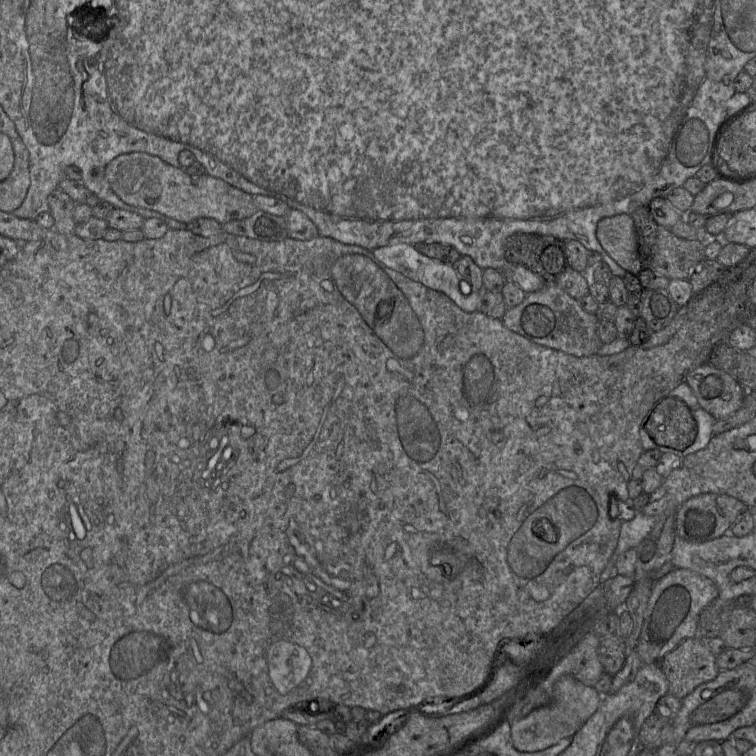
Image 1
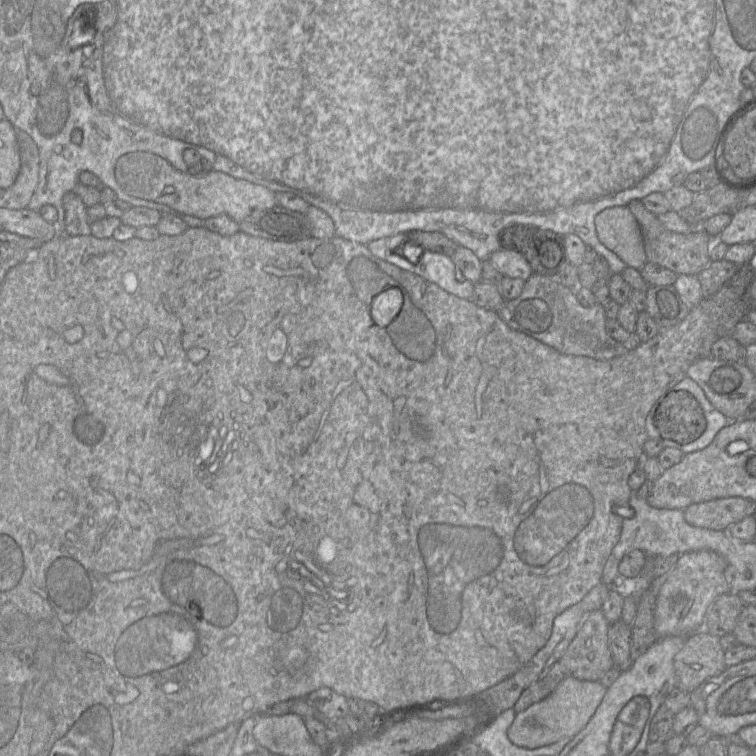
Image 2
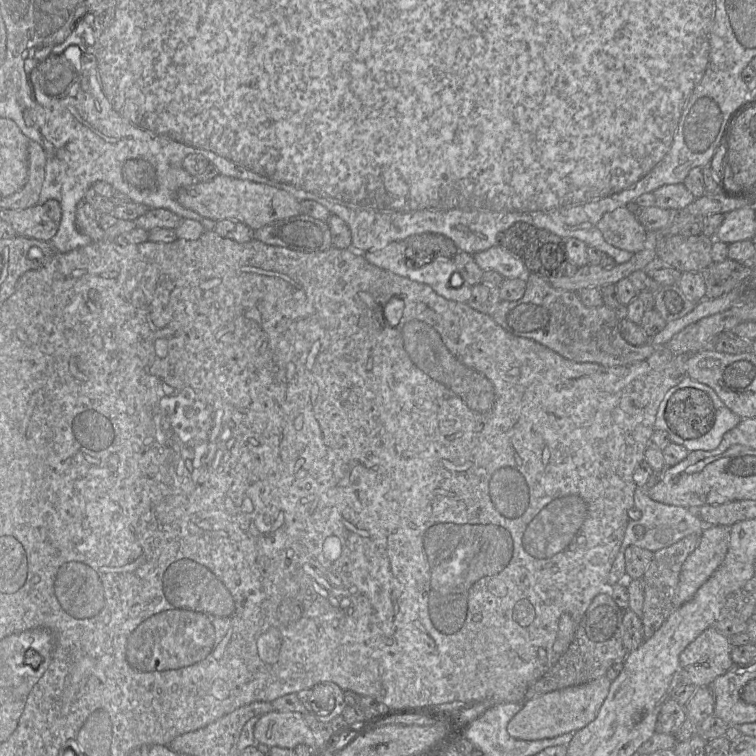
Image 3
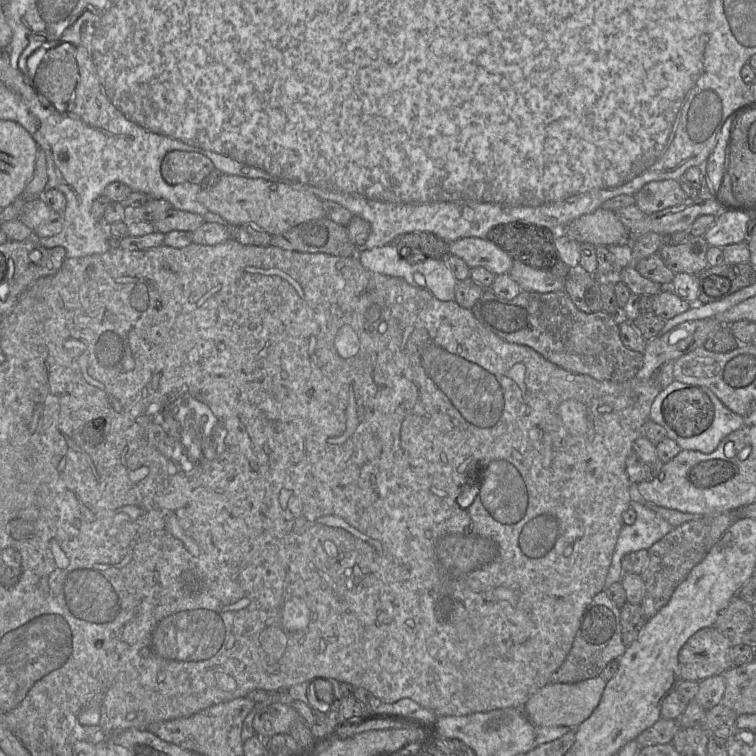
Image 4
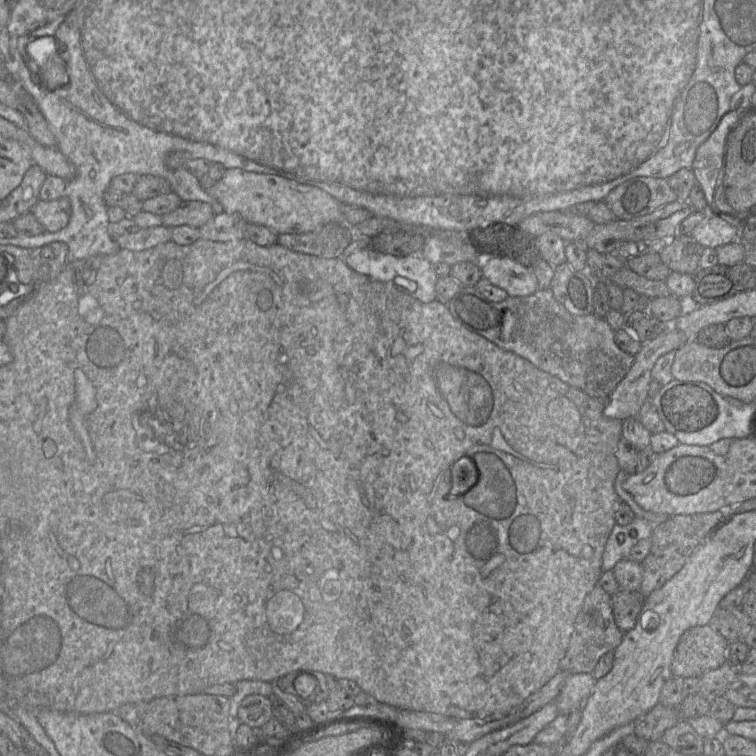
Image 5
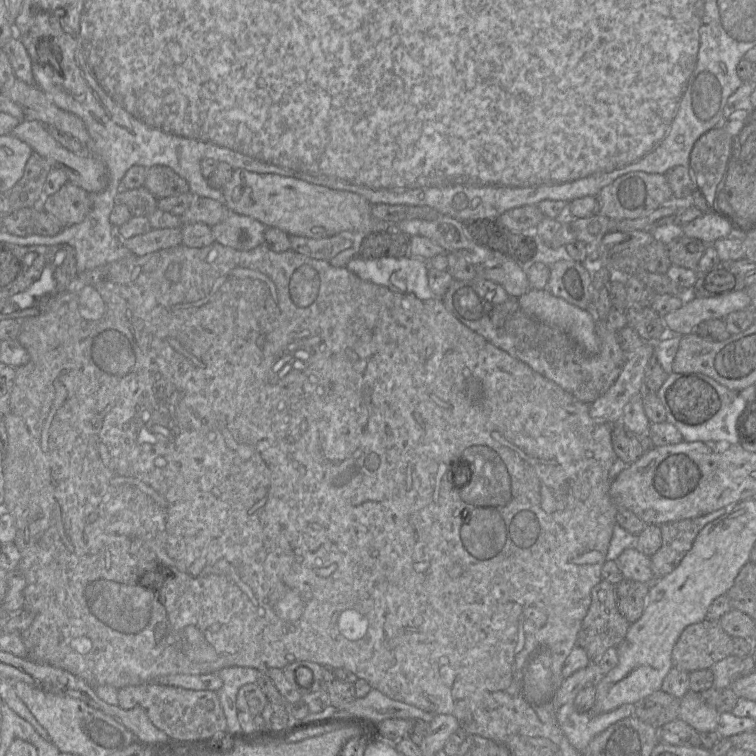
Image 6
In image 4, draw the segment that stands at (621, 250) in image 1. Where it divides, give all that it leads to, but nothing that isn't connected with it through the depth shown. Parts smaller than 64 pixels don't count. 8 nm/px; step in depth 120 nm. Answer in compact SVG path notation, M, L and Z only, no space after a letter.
M599 208L567 224L560 233L577 243L594 246L624 245L629 243L629 231L614 211Z

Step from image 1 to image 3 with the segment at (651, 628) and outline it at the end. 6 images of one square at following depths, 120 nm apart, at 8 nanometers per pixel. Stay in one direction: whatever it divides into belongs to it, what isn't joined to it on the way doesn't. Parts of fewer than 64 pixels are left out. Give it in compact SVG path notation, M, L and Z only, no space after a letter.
M720 525L705 526L697 547L682 565L672 601L674 609L690 601L721 565L728 551L729 528Z

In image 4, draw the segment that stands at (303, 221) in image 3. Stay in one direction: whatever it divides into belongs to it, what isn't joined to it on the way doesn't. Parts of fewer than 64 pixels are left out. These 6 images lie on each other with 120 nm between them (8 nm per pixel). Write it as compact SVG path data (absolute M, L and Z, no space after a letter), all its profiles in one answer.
M329 218L301 223L286 232L272 236L271 246L287 250L358 257L358 247L350 240L347 227Z

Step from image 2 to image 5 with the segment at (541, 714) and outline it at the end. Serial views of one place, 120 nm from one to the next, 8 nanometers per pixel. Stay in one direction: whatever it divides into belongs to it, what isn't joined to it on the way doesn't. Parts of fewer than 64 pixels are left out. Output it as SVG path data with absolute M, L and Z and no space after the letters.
M592 673L570 674L565 685L554 701L559 714L568 715L570 712L583 708L597 682Z

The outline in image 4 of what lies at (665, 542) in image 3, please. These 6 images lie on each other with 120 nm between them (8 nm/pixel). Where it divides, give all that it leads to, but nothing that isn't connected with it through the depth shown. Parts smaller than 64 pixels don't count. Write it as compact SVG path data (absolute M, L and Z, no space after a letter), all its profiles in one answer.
M631 500L630 507L635 510L637 518L632 525L624 524L619 533L611 565L605 580L606 589L613 583L621 581L624 575L622 569L624 555L642 549L648 550L674 528L653 510L638 502Z

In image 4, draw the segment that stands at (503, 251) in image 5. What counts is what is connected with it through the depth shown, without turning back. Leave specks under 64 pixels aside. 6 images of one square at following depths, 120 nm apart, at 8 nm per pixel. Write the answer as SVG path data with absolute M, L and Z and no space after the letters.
M509 222L498 224L491 228L486 240L503 250L515 262L521 262L535 270L550 271L559 260L559 254L555 247L558 233L560 231L550 230L547 227L530 223Z

